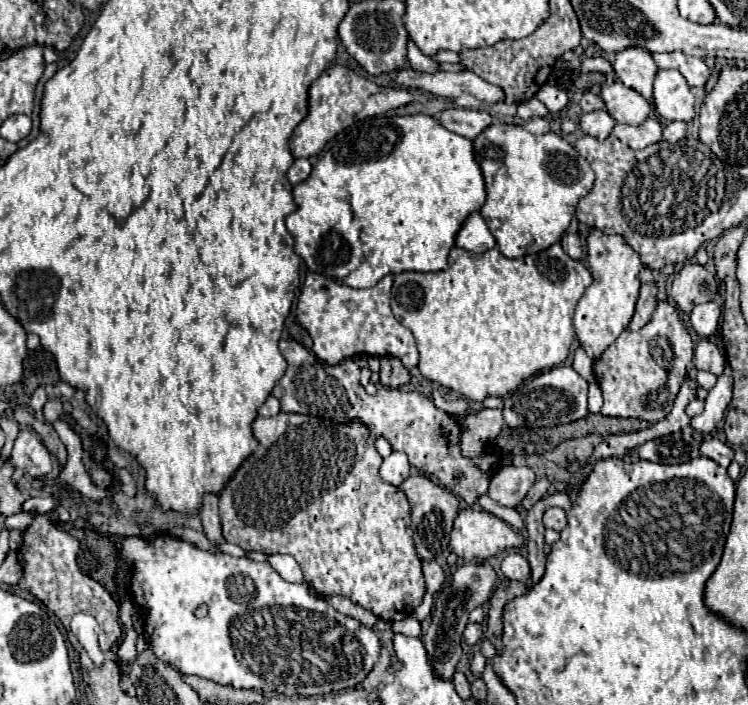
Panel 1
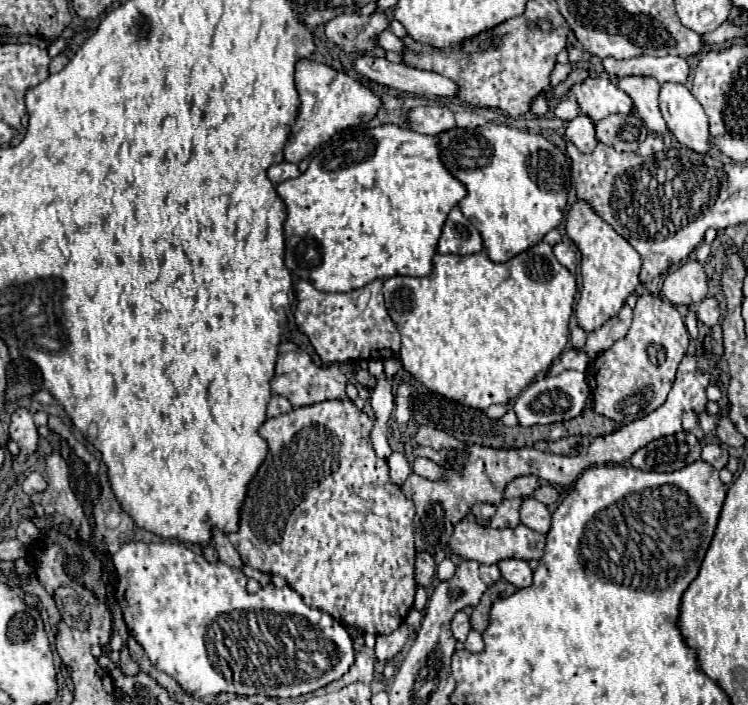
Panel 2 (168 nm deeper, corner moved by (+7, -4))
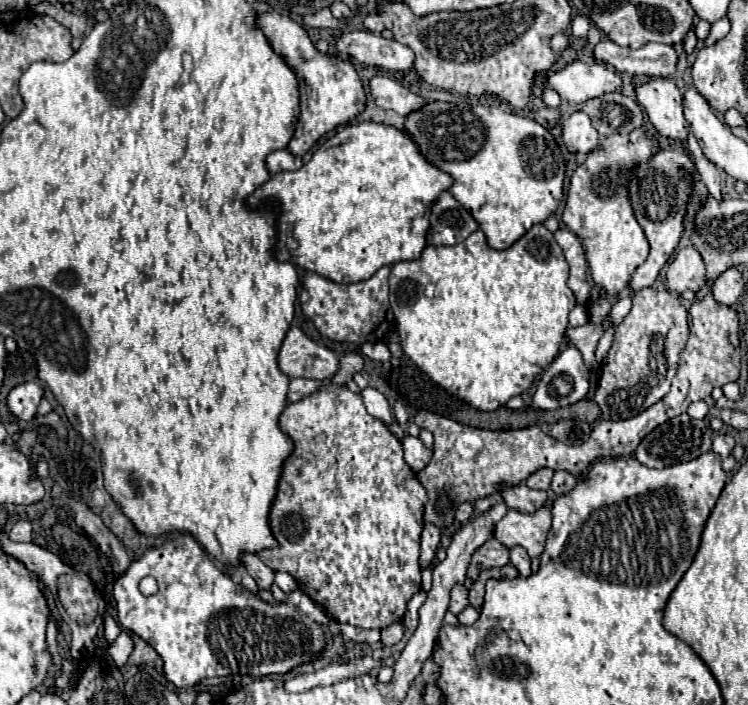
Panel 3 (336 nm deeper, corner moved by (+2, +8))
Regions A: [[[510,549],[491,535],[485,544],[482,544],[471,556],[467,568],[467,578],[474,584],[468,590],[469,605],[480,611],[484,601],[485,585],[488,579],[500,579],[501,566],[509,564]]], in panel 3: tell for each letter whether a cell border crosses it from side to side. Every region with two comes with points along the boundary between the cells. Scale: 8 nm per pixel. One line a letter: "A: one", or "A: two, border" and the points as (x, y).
A: two, border (498, 568), (496, 566), (484, 569), (474, 581)

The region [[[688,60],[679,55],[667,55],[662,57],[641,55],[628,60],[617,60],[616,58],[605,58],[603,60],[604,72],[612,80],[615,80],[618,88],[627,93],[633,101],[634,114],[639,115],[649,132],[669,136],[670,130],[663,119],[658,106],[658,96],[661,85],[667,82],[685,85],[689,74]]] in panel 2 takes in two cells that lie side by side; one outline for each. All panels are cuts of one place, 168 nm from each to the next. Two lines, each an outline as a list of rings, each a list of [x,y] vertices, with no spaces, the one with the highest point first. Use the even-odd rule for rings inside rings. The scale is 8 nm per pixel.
[[[641,55],[628,60],[605,58],[603,60],[604,72],[612,80],[623,76],[650,76],[660,85],[667,82],[685,85],[689,74],[688,60],[679,55],[662,57]]]
[[[623,76],[615,80],[618,88],[633,101],[634,114],[639,115],[649,132],[669,136],[670,130],[658,106],[661,85],[650,76]]]

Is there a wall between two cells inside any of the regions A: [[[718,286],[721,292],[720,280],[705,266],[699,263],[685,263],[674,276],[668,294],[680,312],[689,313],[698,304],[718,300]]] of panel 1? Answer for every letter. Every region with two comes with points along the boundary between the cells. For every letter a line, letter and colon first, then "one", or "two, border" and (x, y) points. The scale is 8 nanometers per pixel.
A: one

